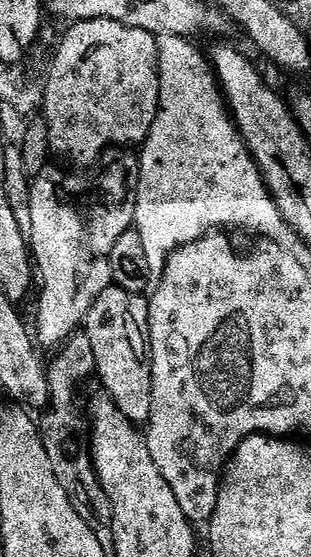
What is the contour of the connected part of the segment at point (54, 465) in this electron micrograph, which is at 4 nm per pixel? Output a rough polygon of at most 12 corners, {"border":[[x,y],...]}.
{"border":[[88,333],[47,365],[42,446],[70,506],[100,530],[112,507],[80,445],[76,391],[93,379]]}

